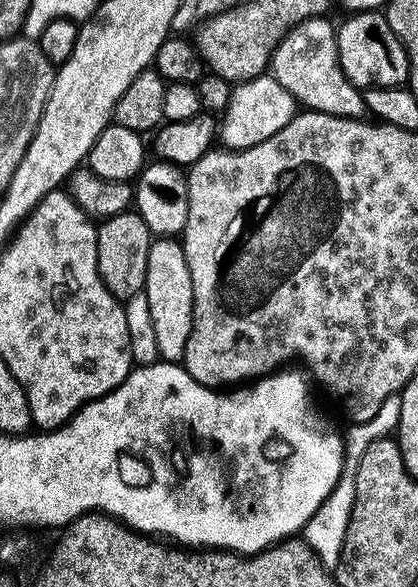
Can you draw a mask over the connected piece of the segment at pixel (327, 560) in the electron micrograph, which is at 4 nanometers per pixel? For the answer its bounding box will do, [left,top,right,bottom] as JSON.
[303,394,402,571]

